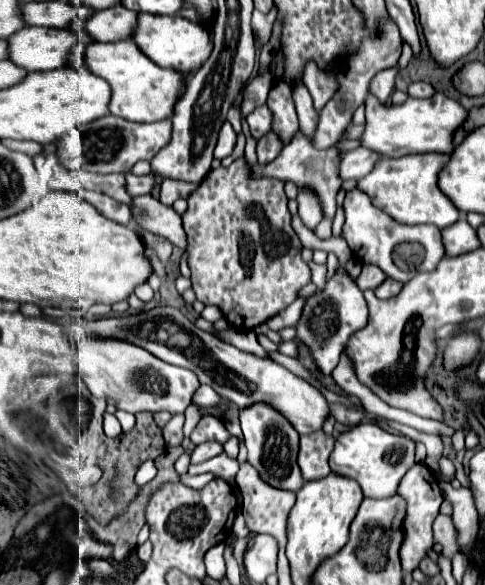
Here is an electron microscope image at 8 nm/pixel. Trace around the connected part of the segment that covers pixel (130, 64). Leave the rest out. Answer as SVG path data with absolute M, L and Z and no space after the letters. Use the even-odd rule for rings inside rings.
M133 40L123 42L93 42L85 52L85 64L97 76L105 78L111 88L111 114L131 122L159 122L173 116L175 104L187 88L187 80L173 68L161 68L149 60Z

